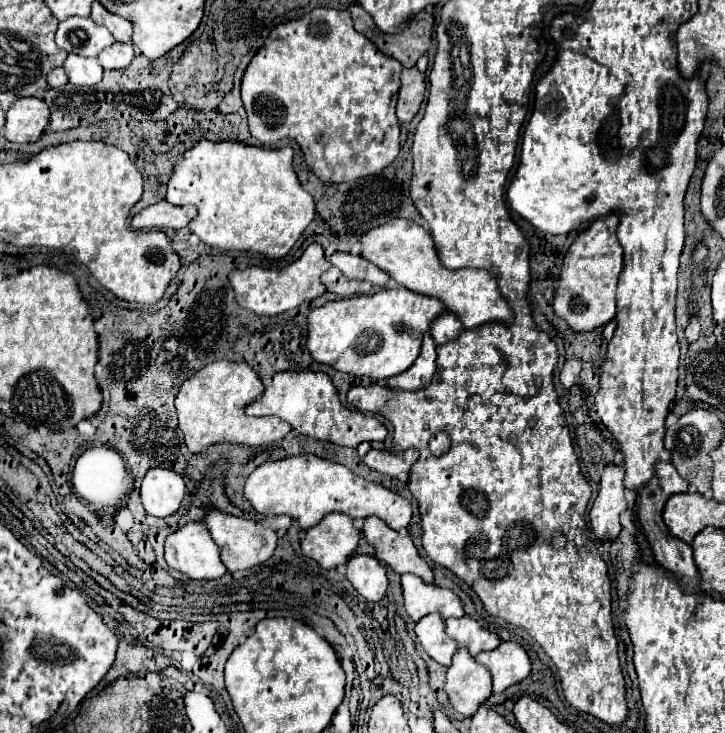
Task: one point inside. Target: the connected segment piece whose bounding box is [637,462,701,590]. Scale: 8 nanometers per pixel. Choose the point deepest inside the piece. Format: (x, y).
(676, 555)

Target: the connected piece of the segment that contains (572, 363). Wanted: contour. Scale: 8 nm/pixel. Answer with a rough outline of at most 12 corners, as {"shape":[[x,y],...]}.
{"shape":[[567,360],[561,370],[561,384],[571,388],[579,378],[583,362]]}

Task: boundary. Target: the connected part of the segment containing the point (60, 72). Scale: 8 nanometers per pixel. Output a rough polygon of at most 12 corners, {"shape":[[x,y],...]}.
{"shape":[[53,68],[47,76],[49,86],[67,84],[65,70]]}

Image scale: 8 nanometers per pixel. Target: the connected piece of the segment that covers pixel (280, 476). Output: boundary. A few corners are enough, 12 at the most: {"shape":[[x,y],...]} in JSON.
{"shape":[[317,456],[261,464],[245,498],[303,530],[323,516],[411,522],[409,500]]}

